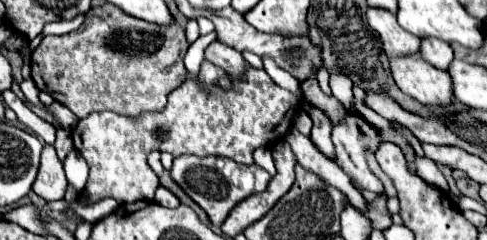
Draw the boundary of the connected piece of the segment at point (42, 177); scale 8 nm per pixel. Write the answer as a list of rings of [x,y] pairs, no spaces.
[[[44,145],[40,171],[34,181],[34,191],[46,201],[58,201],[64,197],[66,187],[68,187],[68,179],[64,175],[64,167],[56,155],[54,145]]]

